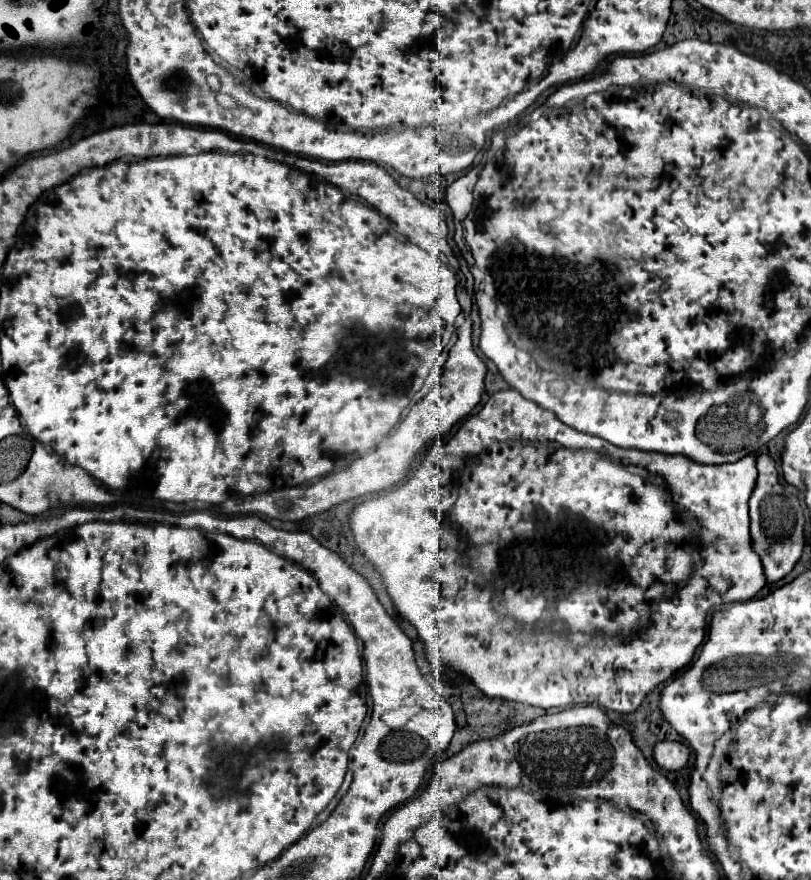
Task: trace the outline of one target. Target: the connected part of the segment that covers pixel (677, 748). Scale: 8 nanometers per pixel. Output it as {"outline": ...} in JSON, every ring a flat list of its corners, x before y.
{"outline":[[658,742,654,746,654,760,662,770,668,772,682,770,688,758,690,758,690,750,680,742]]}

